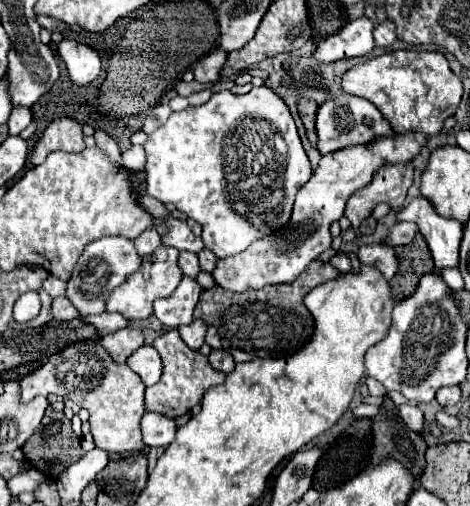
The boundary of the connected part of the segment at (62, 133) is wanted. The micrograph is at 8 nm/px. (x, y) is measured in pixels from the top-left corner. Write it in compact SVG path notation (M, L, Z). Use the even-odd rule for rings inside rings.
M57 118L53 120L31 154L31 162L41 164L49 152L65 150L69 154L79 154L85 148L81 126L73 118Z

